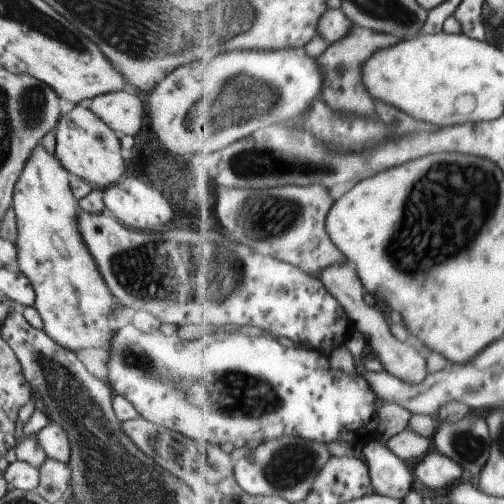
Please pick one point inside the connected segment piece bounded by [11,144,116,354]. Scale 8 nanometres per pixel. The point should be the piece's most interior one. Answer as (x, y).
(74, 303)

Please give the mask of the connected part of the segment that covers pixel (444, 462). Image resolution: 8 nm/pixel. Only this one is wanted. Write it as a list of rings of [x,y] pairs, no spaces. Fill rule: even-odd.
[[[436,448],[413,467],[419,486],[425,485],[436,492],[446,492],[452,484],[460,483],[465,469]]]

